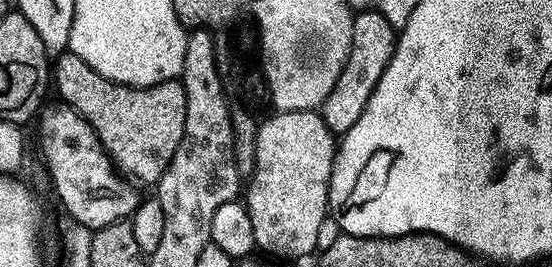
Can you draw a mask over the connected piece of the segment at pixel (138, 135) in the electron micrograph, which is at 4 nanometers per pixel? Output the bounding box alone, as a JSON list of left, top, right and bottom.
[51,52,187,187]

